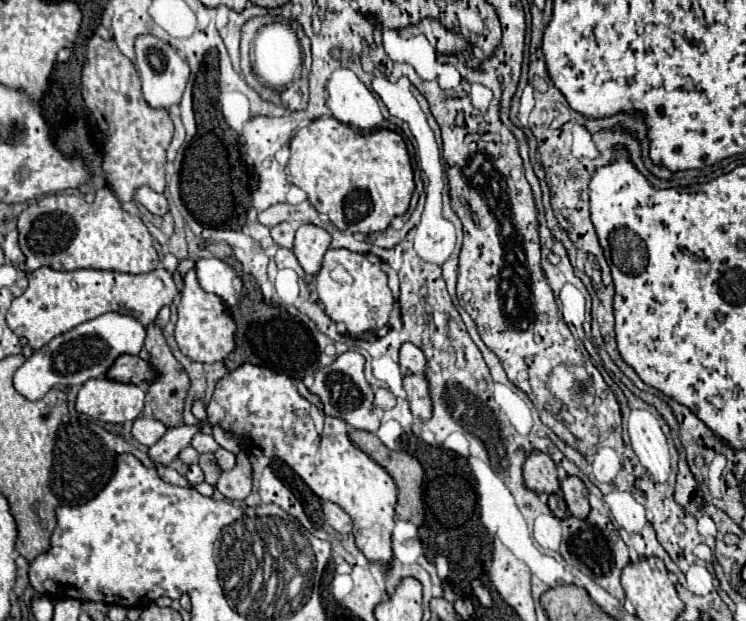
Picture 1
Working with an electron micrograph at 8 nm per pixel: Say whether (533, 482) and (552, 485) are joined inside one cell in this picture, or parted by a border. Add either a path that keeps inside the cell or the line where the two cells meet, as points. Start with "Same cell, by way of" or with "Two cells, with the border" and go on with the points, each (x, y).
Same cell, by way of (541, 478)

